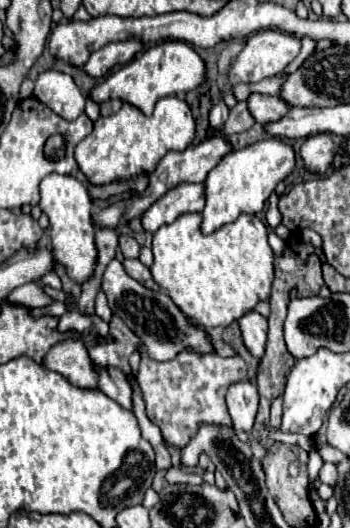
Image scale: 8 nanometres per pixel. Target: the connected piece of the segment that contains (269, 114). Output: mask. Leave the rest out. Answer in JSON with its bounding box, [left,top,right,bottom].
[247,92,289,124]

